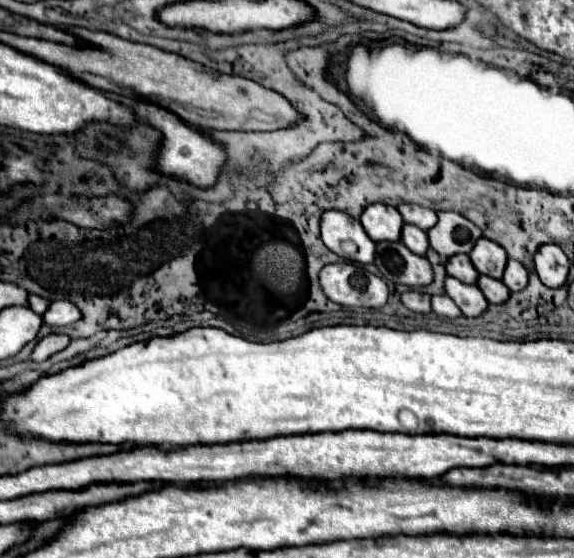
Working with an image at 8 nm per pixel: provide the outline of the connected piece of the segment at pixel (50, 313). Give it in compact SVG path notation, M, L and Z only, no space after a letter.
M52 301L46 309L46 313L42 315L42 319L46 325L64 327L64 325L76 323L80 319L80 311L70 301Z

